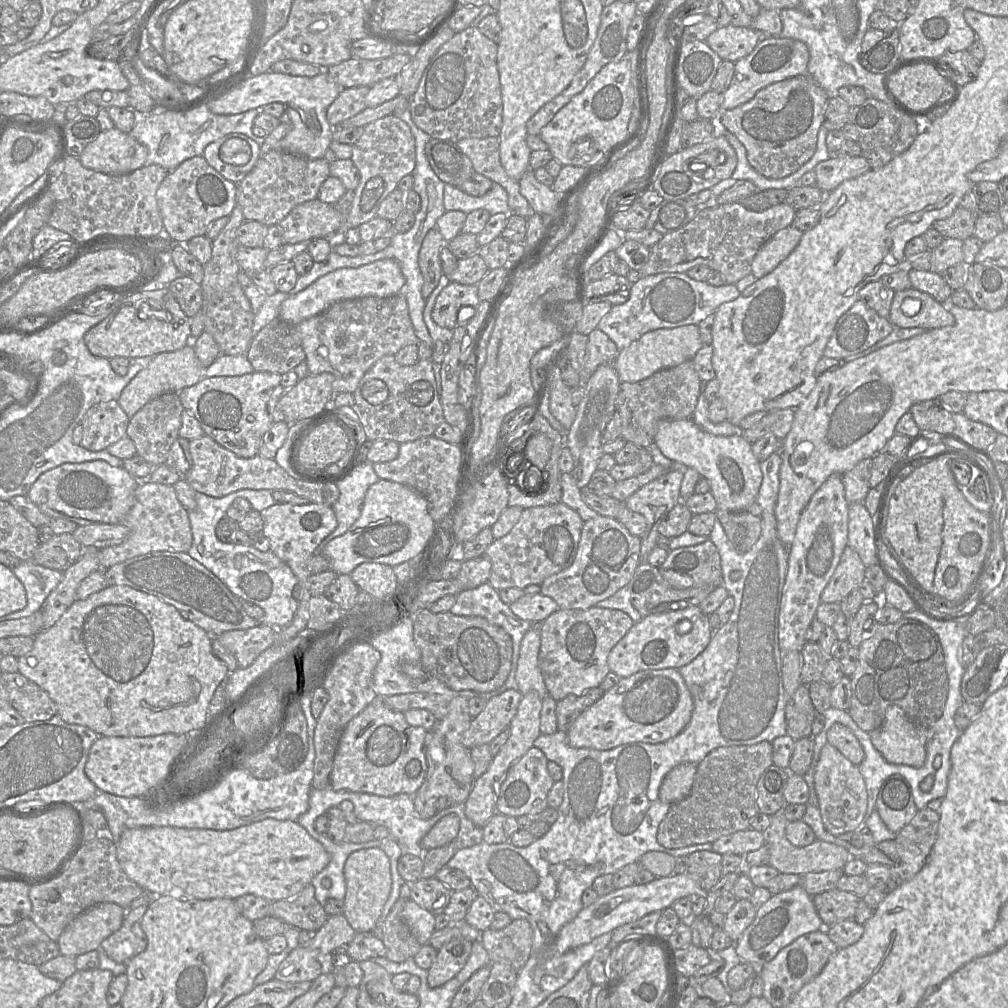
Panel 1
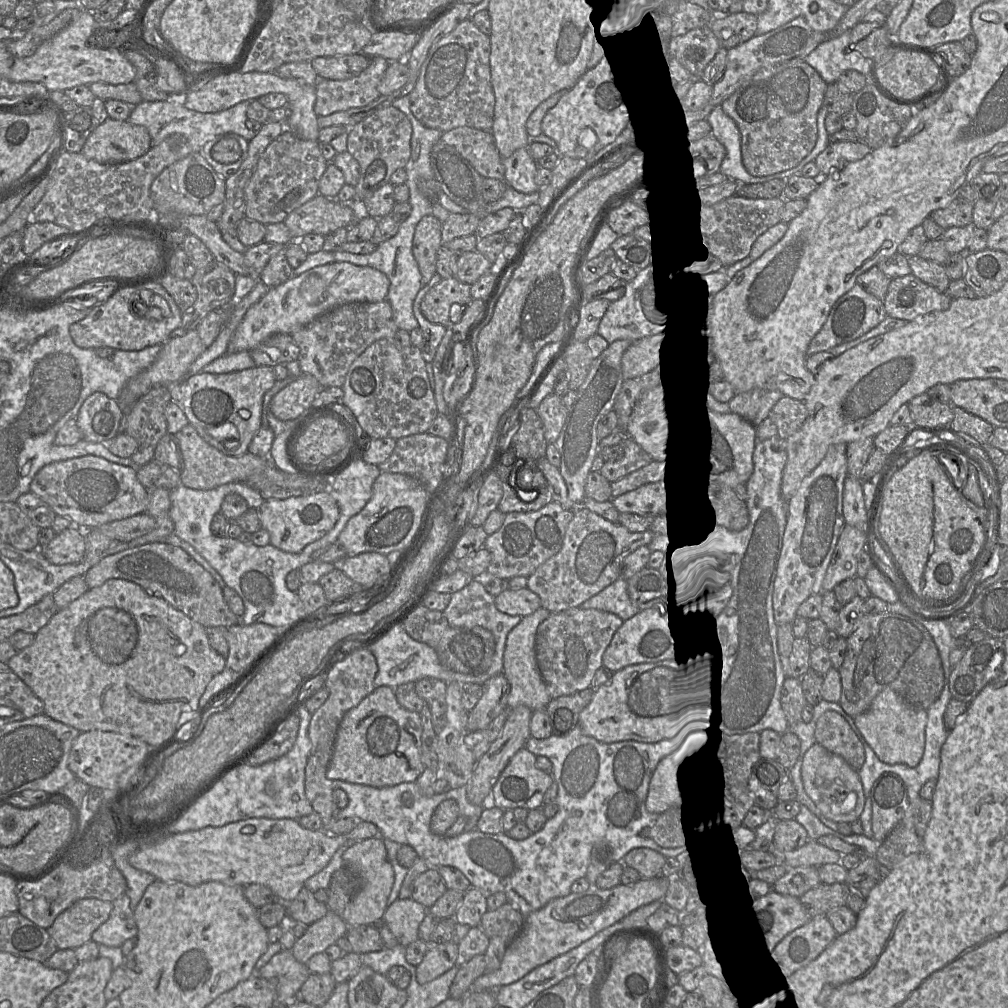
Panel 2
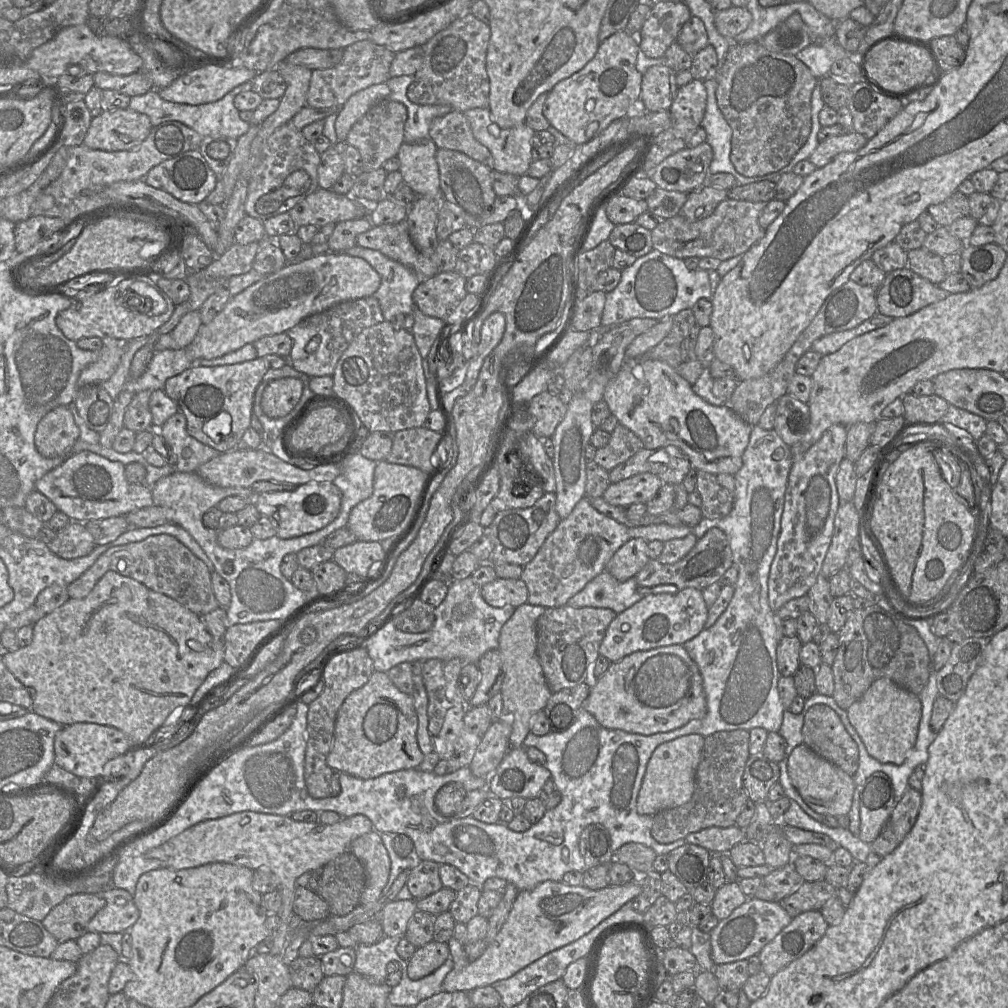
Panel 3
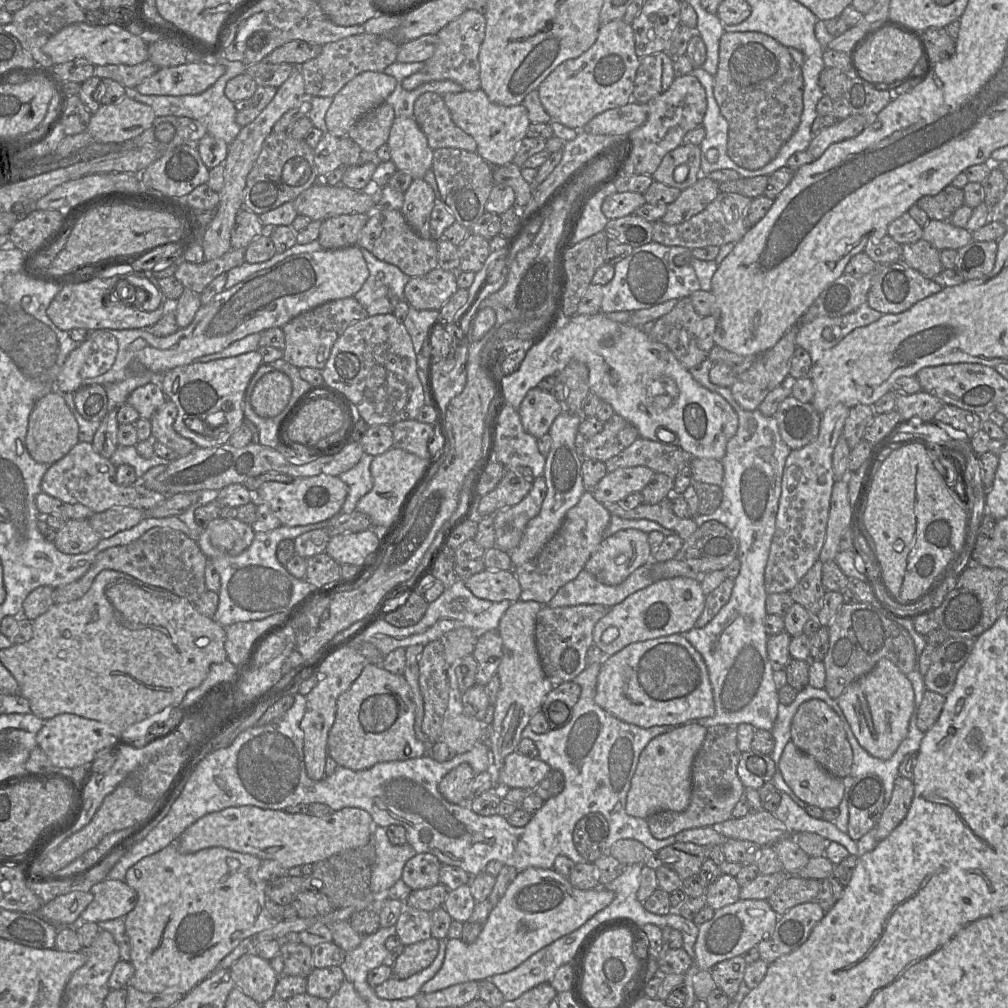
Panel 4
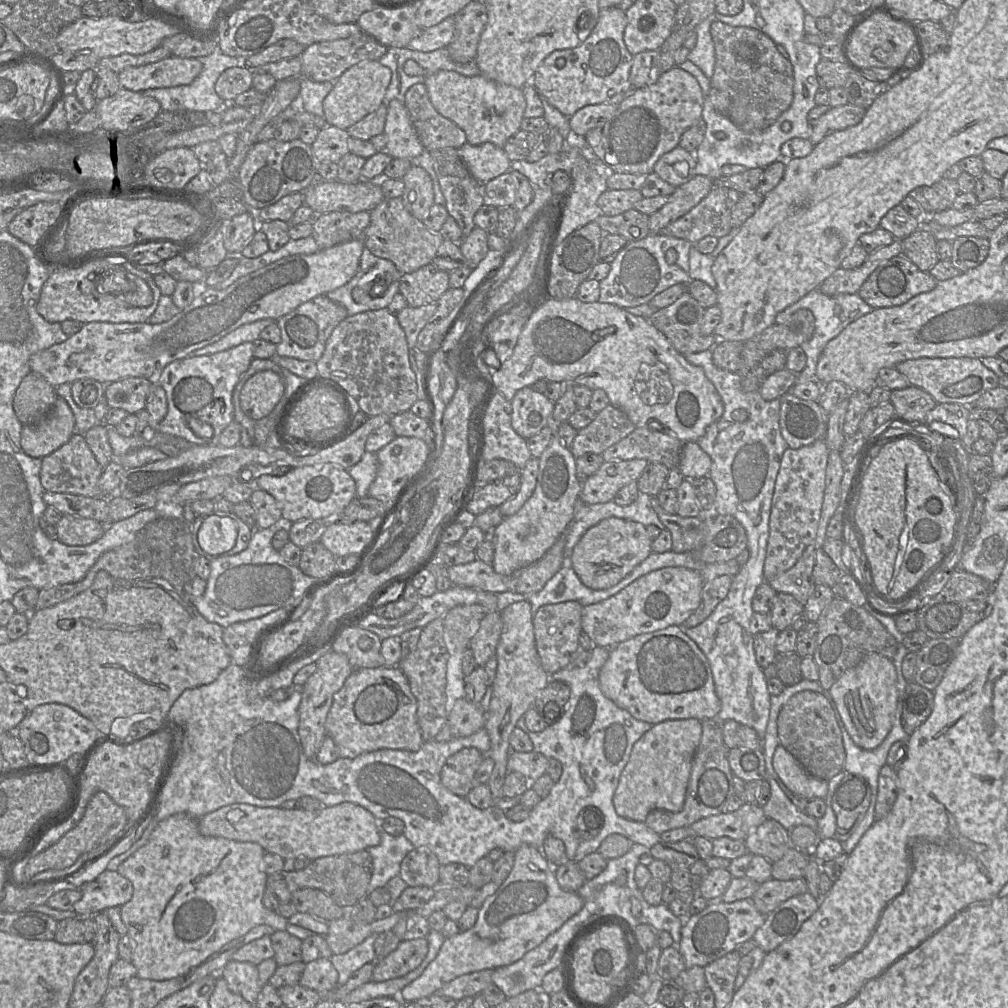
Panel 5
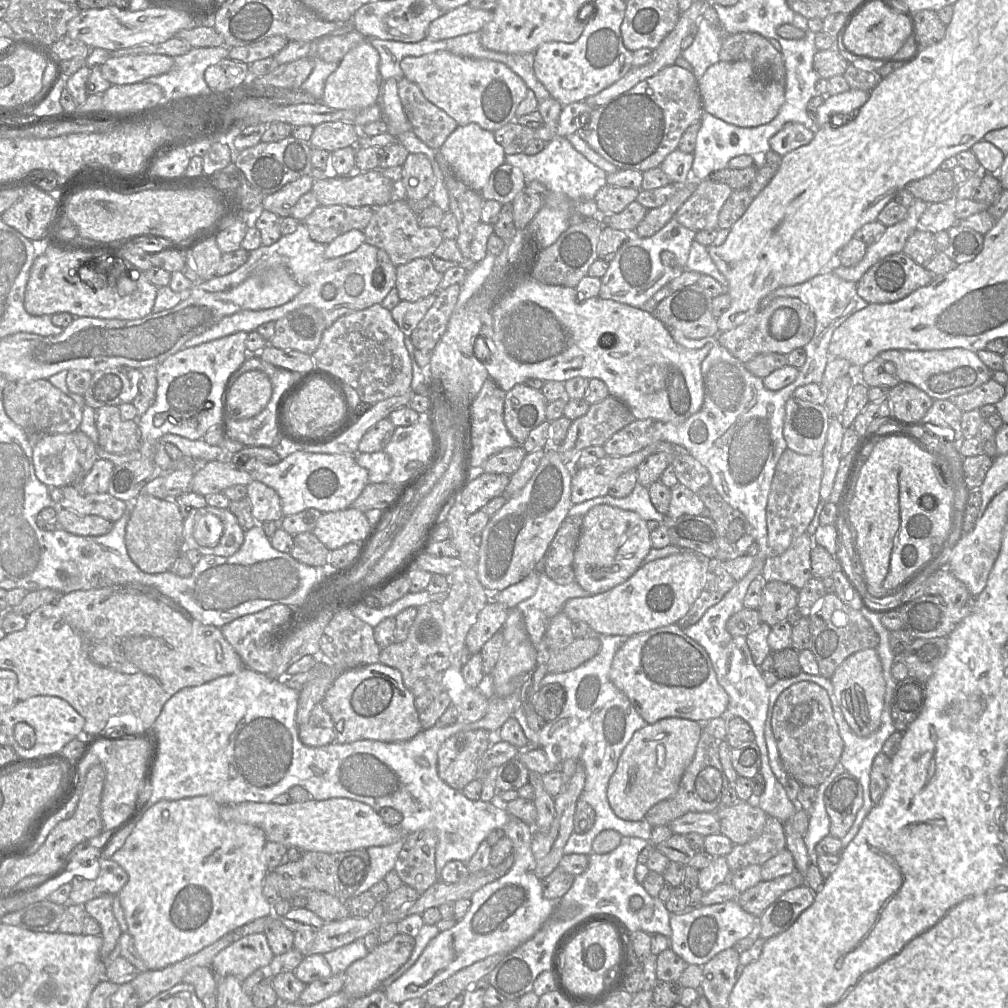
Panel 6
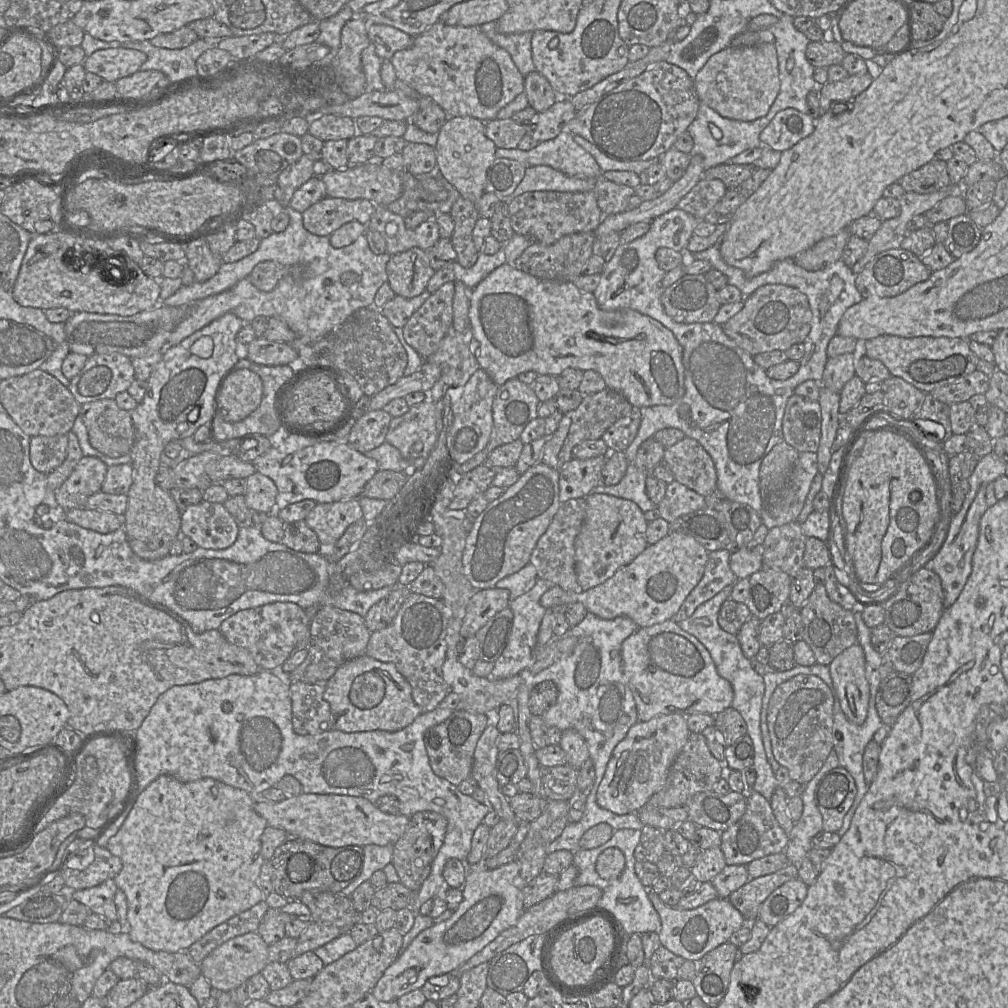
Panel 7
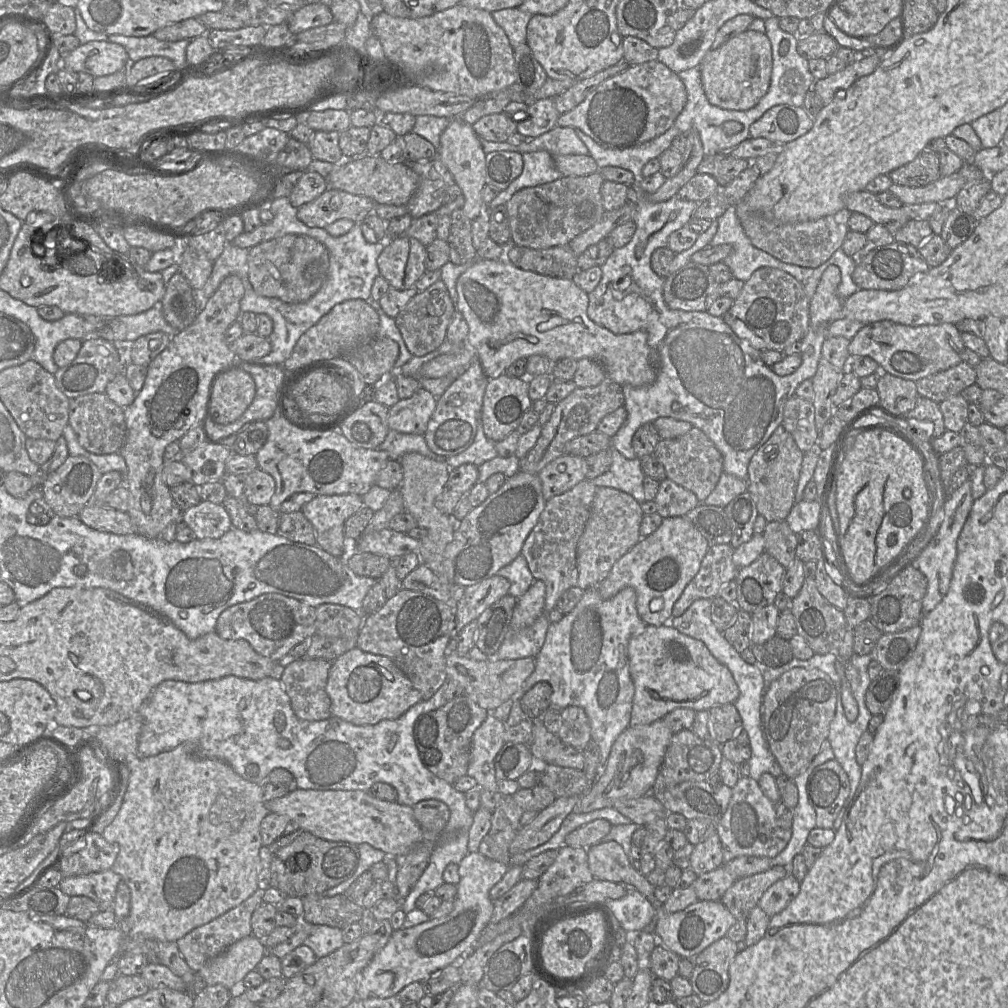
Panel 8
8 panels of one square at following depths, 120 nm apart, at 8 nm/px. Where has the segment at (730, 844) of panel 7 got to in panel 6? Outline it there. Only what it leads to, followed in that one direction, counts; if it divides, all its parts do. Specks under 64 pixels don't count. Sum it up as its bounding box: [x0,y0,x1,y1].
[726,816,786,872]

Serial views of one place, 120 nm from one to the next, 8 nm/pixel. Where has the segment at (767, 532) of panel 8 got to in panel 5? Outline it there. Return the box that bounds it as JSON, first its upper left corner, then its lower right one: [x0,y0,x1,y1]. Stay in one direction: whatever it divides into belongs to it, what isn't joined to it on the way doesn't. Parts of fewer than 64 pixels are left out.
[769,543,816,605]

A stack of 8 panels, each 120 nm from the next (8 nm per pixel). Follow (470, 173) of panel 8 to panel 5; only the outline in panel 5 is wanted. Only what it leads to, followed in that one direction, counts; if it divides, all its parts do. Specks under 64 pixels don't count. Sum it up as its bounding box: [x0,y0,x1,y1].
[457,142,511,184]

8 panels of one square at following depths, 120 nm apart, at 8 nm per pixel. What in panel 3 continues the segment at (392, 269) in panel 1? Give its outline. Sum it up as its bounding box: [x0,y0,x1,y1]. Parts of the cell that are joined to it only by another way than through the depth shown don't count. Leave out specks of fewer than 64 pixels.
[184,253,381,360]

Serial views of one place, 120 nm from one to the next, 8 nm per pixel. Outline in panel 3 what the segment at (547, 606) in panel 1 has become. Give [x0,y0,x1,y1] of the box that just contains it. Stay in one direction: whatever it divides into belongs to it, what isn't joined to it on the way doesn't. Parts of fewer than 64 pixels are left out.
[480,578,528,608]

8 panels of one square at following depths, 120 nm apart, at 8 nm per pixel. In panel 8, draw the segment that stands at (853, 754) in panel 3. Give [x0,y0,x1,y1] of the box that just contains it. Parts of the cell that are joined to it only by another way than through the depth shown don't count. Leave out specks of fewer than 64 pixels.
[762,667,836,780]

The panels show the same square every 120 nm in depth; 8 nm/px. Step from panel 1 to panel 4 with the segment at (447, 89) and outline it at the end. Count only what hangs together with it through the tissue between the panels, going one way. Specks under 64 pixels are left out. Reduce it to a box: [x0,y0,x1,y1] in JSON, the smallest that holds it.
[402,9,485,91]

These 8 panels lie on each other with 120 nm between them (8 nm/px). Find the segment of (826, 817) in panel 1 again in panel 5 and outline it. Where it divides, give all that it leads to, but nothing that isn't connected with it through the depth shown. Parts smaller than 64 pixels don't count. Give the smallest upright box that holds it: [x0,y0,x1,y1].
[773,745,828,800]

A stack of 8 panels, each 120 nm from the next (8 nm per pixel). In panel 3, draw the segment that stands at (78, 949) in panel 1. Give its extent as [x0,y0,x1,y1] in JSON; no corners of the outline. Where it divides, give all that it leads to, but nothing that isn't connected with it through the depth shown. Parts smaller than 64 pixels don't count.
[42,894,106,943]

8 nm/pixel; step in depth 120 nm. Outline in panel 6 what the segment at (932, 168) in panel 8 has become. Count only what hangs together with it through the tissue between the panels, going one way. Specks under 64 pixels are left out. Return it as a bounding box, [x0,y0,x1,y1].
[905,168,956,205]

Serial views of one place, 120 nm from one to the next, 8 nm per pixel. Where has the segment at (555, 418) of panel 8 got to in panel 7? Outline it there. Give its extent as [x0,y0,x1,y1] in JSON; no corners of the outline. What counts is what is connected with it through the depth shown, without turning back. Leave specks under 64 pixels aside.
[540,387,633,470]

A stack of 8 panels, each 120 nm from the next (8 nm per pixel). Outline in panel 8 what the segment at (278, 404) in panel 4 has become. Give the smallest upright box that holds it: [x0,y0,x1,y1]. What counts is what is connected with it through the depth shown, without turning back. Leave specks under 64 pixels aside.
[208,366,255,425]

